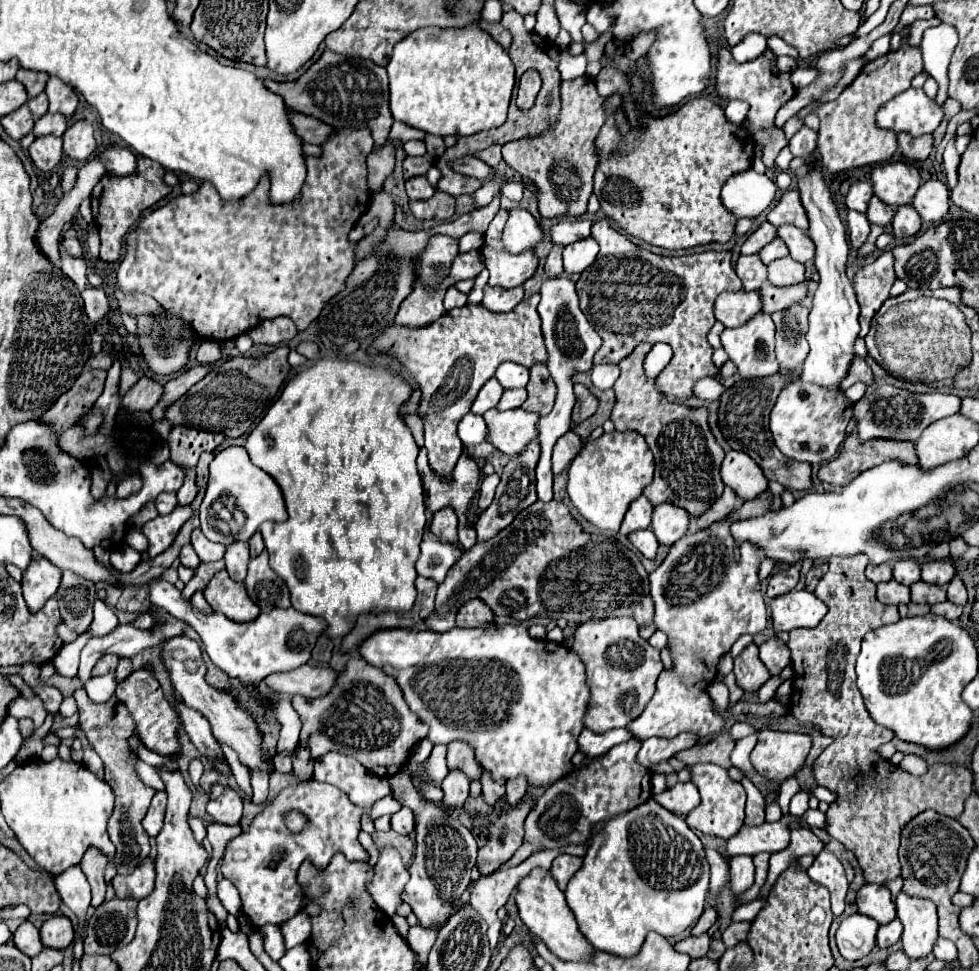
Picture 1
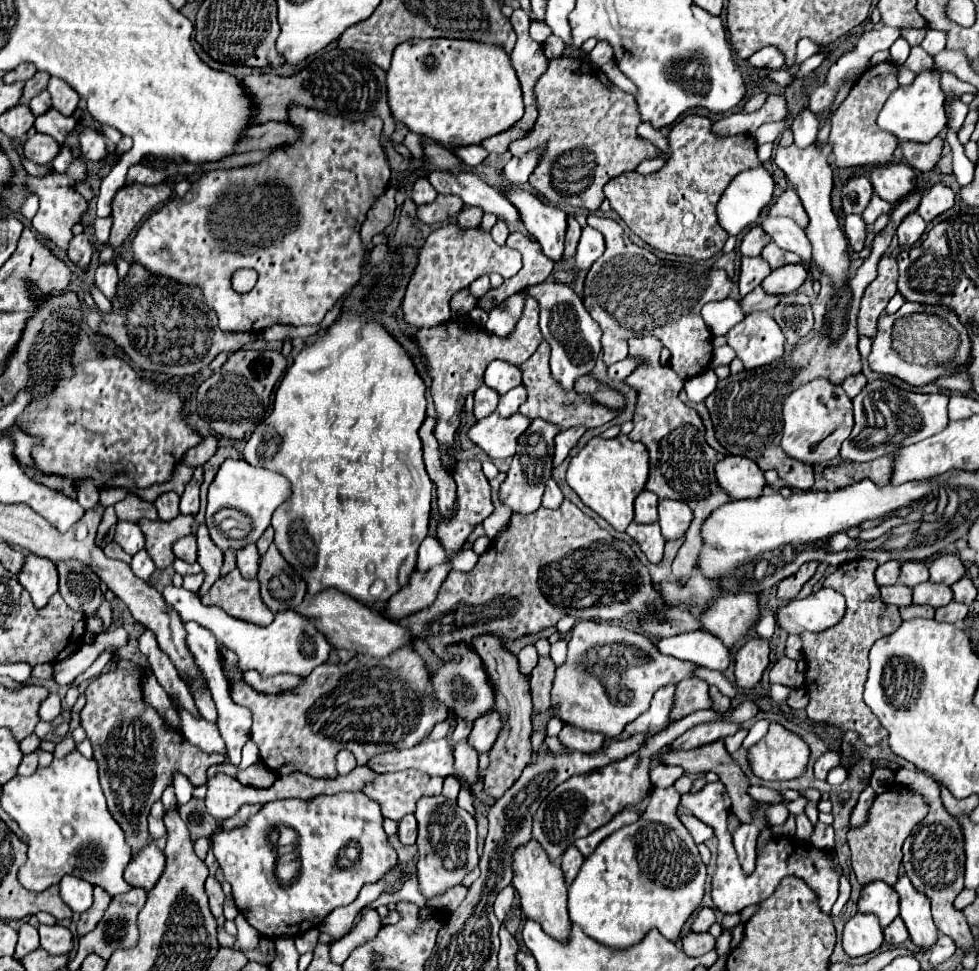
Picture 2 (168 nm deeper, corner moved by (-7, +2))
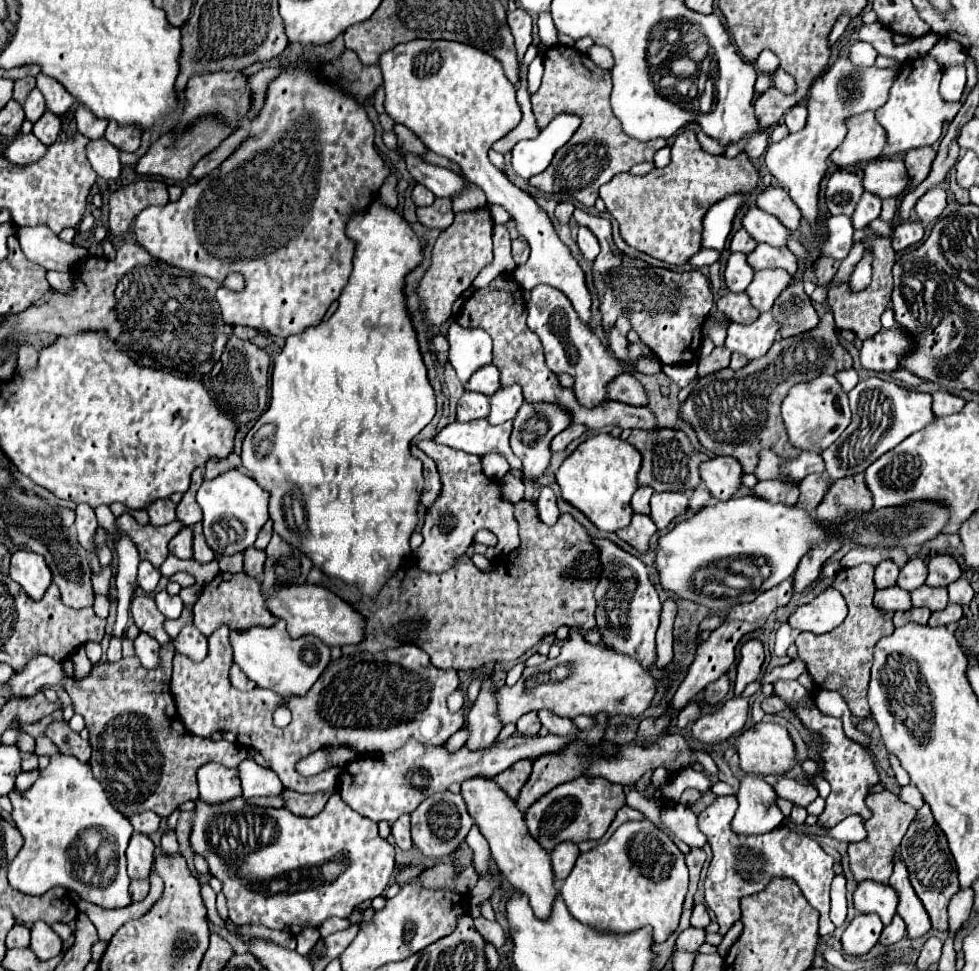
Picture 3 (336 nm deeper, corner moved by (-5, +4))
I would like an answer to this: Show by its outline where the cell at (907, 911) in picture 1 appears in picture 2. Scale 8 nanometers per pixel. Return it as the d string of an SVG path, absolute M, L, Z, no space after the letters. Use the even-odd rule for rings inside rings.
M907 875L899 877L895 883L895 891L901 897L901 919L907 925L911 941L919 949L931 949L937 941L937 927L931 917L931 901L923 893L919 893Z

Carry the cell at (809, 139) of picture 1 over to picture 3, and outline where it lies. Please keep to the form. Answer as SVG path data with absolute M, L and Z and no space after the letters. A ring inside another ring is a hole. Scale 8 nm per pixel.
M797 103L795 107L791 107L785 113L785 125L789 127L791 133L803 129L805 127L805 121L807 121L807 107L803 103Z

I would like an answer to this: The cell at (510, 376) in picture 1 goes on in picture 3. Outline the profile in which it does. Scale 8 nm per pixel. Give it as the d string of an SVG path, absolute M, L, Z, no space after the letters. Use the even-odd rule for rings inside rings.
M485 365L477 369L465 383L465 391L475 391L483 395L493 395L499 389L499 371L495 365Z

